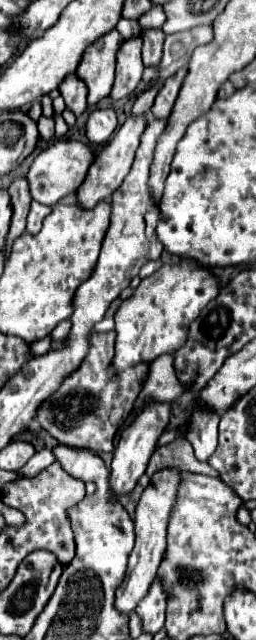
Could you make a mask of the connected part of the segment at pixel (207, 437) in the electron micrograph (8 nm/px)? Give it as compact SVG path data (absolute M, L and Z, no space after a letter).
M193 413L193 423L189 429L189 443L195 449L195 457L199 461L209 461L211 453L215 451L217 445L217 423L219 423L219 413Z

